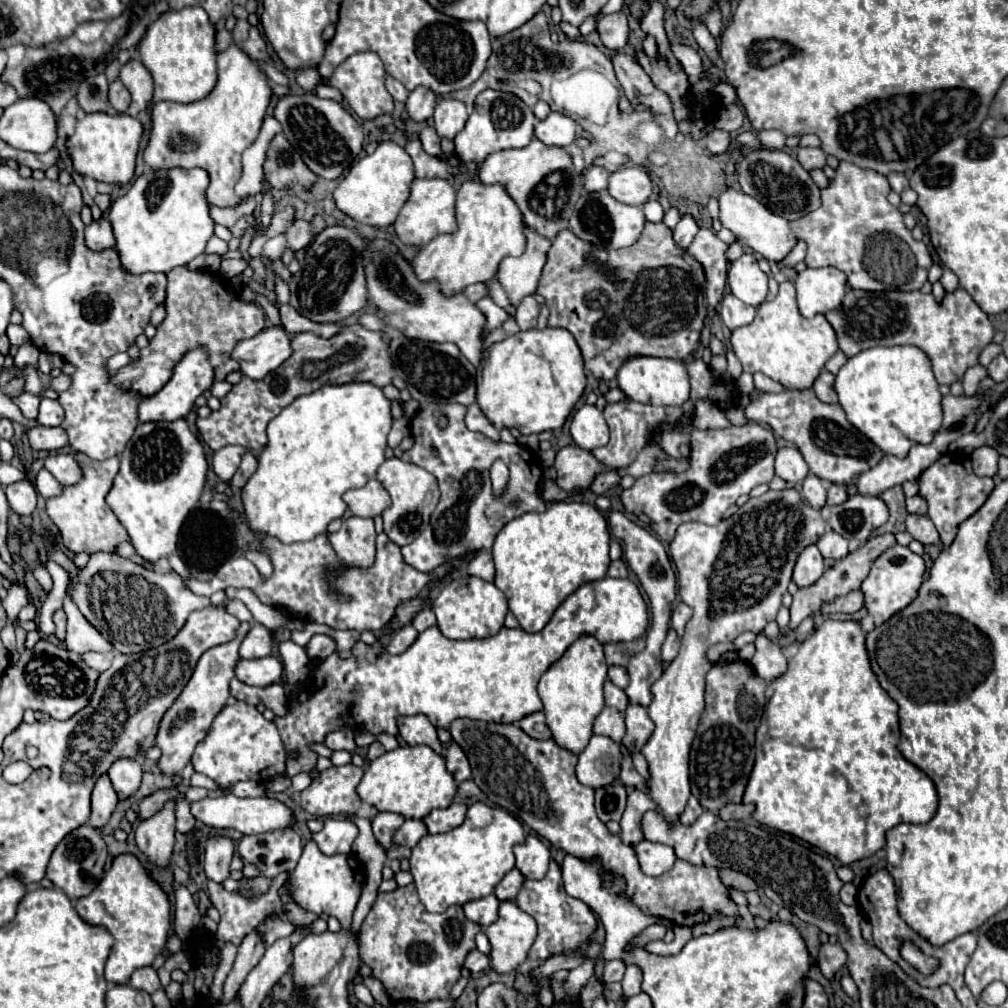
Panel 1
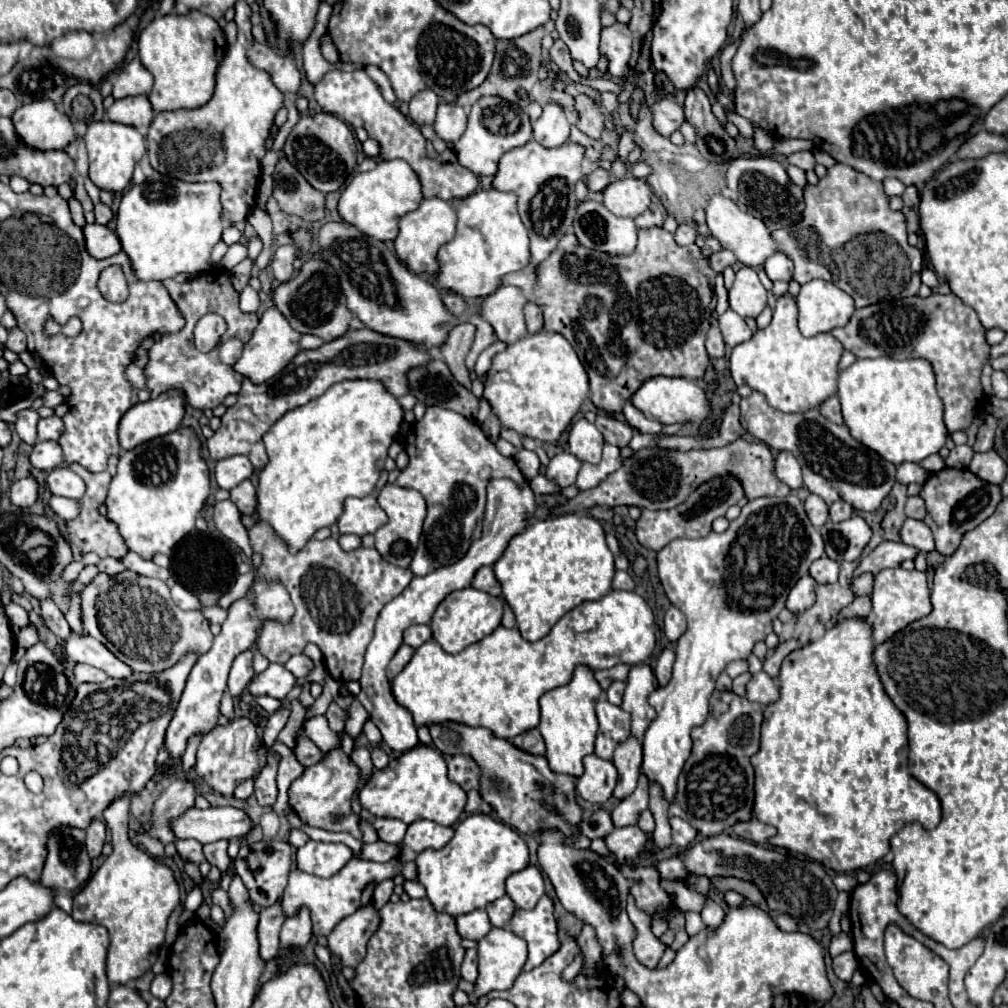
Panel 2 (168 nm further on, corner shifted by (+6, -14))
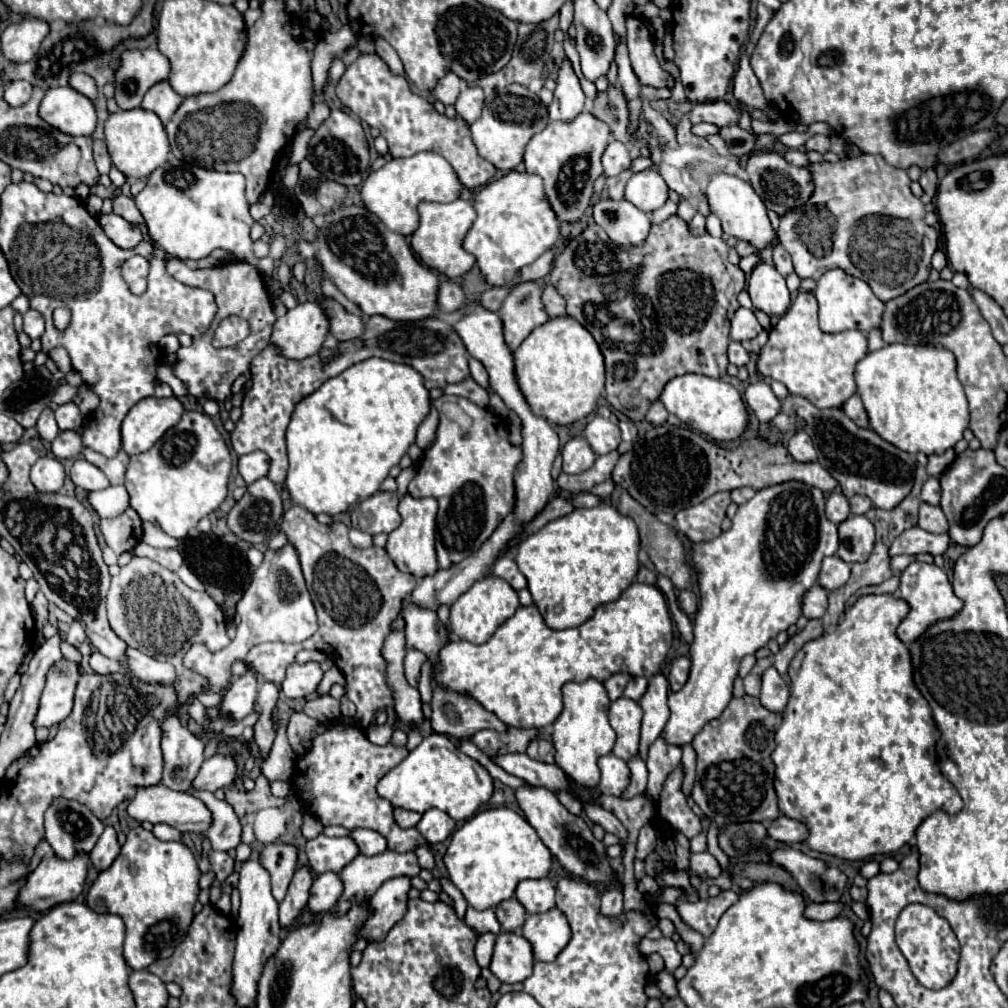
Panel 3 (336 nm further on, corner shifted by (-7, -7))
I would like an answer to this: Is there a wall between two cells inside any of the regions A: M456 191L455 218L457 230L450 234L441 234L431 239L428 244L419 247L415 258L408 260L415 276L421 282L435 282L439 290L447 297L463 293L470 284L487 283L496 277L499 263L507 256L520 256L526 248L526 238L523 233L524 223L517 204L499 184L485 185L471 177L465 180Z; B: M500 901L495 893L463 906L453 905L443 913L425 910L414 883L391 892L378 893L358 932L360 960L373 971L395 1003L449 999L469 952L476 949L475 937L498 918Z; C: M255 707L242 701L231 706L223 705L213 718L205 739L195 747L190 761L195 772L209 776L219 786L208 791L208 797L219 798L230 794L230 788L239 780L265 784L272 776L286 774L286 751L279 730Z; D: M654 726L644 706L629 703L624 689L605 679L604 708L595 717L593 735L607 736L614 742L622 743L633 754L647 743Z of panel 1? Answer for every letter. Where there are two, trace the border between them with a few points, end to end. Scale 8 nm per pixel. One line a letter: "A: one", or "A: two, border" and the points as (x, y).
A: one
B: two, border (462, 906), (463, 912), (483, 929)
C: one
D: two, border (628, 702), (624, 710), (625, 732), (620, 740), (621, 742)

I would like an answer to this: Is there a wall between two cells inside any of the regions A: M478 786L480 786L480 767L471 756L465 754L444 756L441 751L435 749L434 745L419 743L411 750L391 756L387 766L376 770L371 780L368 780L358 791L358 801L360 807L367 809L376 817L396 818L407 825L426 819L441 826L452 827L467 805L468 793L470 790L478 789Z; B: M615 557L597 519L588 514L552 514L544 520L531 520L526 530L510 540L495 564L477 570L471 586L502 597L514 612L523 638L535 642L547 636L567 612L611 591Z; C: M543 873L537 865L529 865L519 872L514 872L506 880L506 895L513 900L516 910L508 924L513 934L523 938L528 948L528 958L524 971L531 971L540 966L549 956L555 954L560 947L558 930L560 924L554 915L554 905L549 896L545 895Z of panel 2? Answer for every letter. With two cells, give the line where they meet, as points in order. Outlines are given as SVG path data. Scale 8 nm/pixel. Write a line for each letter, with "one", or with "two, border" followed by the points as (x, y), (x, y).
A: two, border (447, 756), (447, 775), (467, 793)
B: two, border (492, 566), (494, 576), (501, 587), (501, 596)
C: two, border (544, 895), (531, 908), (516, 909)

